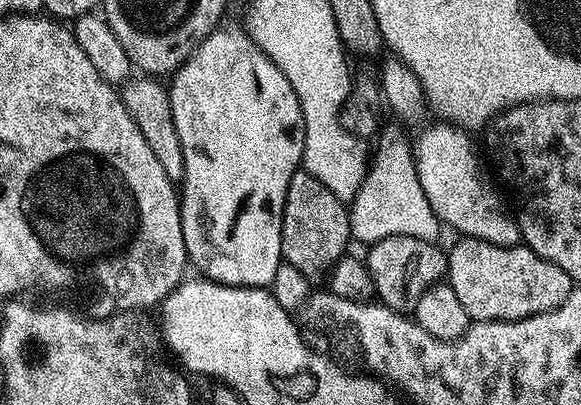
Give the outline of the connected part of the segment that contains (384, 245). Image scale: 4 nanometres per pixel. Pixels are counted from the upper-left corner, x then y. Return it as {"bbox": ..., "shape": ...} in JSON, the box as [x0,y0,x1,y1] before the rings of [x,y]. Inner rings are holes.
{"bbox":[365,235,447,313],"shape":[[[389,235],[389,239],[381,239],[375,242],[365,253],[367,270],[373,279],[375,297],[382,304],[388,305],[390,309],[395,309],[399,313],[407,313],[414,310],[417,299],[421,299],[421,295],[425,295],[428,287],[442,282],[446,278],[447,253],[444,250],[439,250],[439,247],[434,241],[422,241],[405,235]]]}

